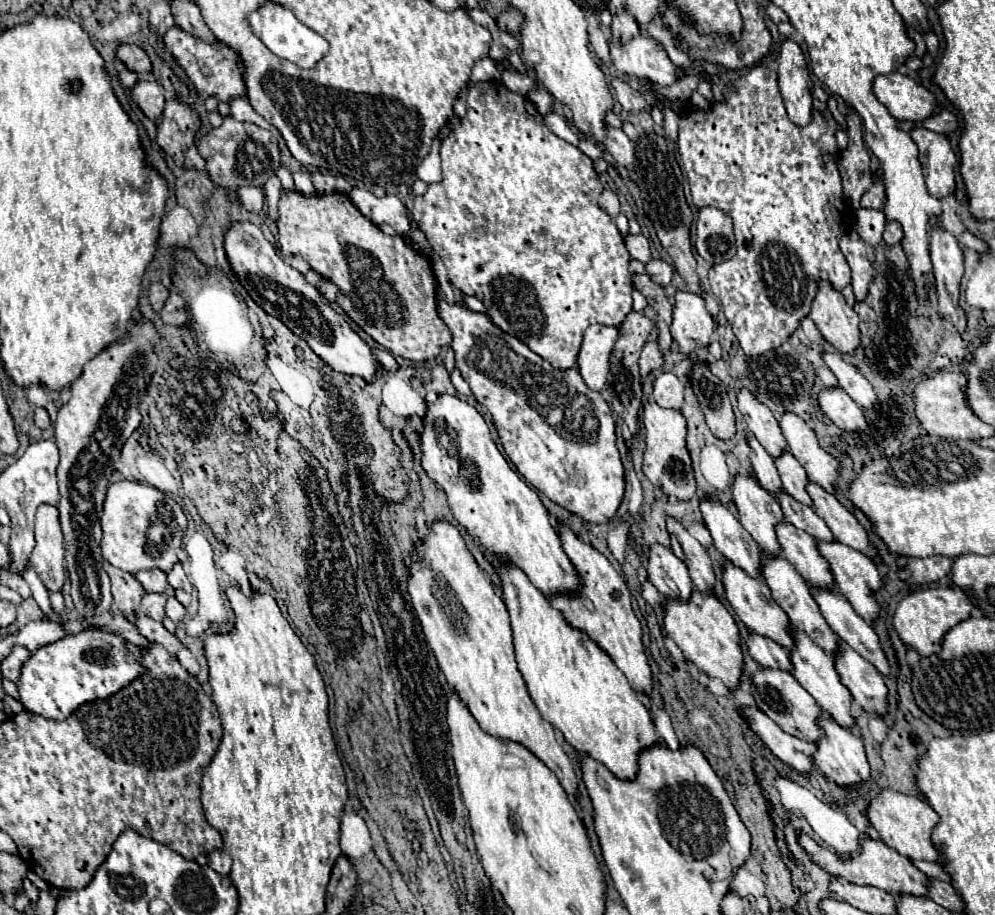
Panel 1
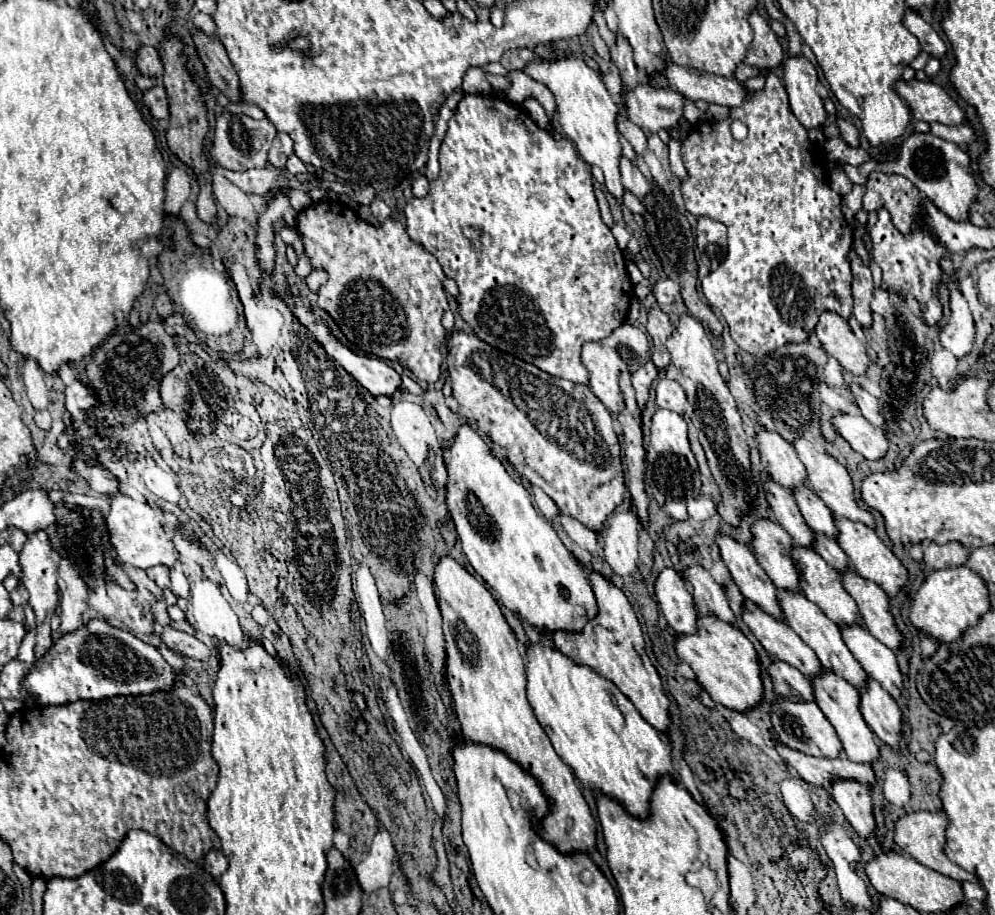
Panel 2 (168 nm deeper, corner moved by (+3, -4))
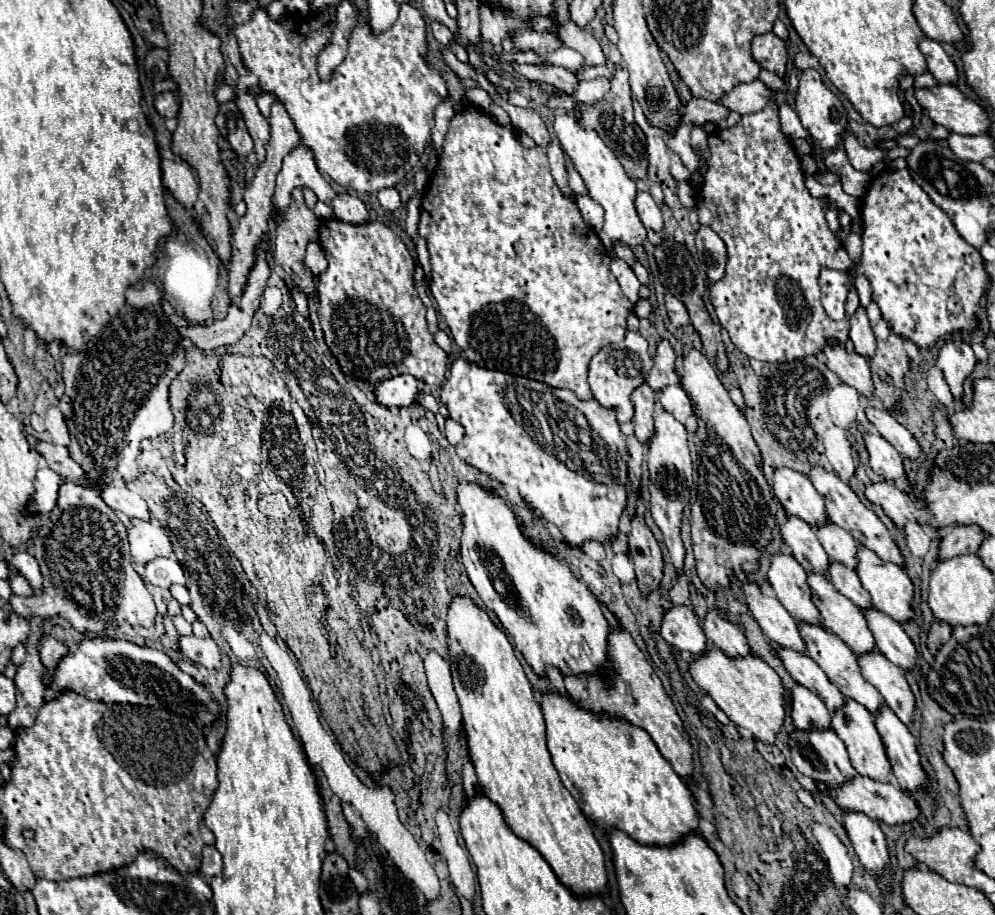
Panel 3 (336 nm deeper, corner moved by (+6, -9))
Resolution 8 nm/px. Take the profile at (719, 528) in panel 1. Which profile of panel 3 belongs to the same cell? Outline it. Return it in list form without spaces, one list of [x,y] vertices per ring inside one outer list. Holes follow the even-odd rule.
[[[748,578],[740,580],[742,594],[746,598],[746,604],[750,608],[750,614],[760,624],[762,632],[776,644],[784,648],[794,648],[798,652],[804,652],[804,642],[800,638],[796,620],[788,614],[788,610],[776,600],[766,596],[756,582],[750,582]]]

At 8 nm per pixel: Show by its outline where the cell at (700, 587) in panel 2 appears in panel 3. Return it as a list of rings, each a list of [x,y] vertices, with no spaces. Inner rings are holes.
[[[714,606],[706,612],[706,616],[702,620],[702,630],[704,630],[706,638],[710,640],[710,644],[714,648],[726,652],[728,656],[750,654],[744,632],[736,624],[732,624],[718,606]]]

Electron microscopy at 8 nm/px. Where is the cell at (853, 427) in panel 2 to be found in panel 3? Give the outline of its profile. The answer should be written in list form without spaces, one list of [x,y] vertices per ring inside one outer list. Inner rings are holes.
[[[878,432],[864,434],[864,444],[870,454],[870,468],[882,478],[894,480],[904,492],[910,492],[910,484],[906,480],[900,454]]]

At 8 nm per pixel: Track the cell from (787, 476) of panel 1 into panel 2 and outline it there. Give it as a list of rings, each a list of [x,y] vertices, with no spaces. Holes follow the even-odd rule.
[[[803,485],[793,495],[795,495],[795,501],[799,505],[799,511],[801,511],[805,523],[815,533],[823,533],[829,539],[837,539],[839,537],[839,529],[835,527],[833,513],[829,511],[829,507],[809,487]]]

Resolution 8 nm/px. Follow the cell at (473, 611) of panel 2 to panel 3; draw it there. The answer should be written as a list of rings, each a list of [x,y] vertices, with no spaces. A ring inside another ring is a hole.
[[[464,594],[452,596],[448,608],[448,648],[450,648],[450,668],[454,678],[454,690],[460,700],[464,734],[468,742],[468,754],[478,774],[478,784],[490,800],[494,800],[510,830],[532,844],[552,866],[558,880],[580,896],[602,894],[606,890],[606,868],[604,854],[592,834],[592,826],[582,814],[578,802],[560,782],[560,776],[552,764],[550,752],[546,748],[546,726],[540,712],[540,704],[532,694],[532,686],[518,662],[512,644],[506,634],[490,620],[490,616]]]

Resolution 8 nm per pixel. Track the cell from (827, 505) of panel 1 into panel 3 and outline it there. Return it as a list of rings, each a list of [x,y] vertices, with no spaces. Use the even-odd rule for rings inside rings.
[[[858,546],[858,566],[856,566],[856,572],[858,572],[858,578],[862,582],[862,586],[868,590],[870,598],[872,598],[872,604],[886,612],[888,616],[892,616],[894,620],[898,622],[904,622],[904,620],[910,620],[912,618],[912,608],[910,608],[910,600],[914,596],[914,586],[908,578],[908,574],[898,566],[898,564],[892,564],[892,562],[884,562],[880,560],[880,556],[872,550],[868,550],[866,546]]]

